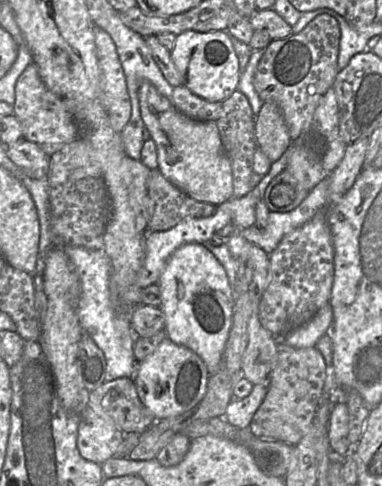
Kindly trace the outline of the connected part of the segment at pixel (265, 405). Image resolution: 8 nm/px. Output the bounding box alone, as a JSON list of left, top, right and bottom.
[249,343,326,445]

